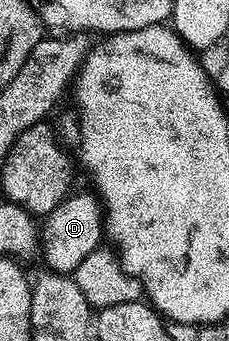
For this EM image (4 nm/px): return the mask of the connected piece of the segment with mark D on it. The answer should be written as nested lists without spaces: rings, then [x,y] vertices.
[[[71,192],[40,221],[40,251],[51,274],[72,275],[103,244],[104,215],[93,192]]]

